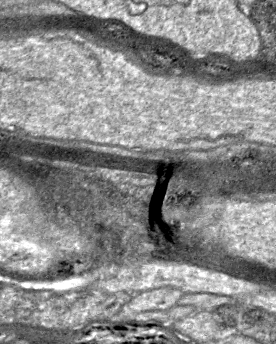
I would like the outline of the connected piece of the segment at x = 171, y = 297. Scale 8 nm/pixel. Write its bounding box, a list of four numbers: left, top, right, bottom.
[128,287,184,313]

